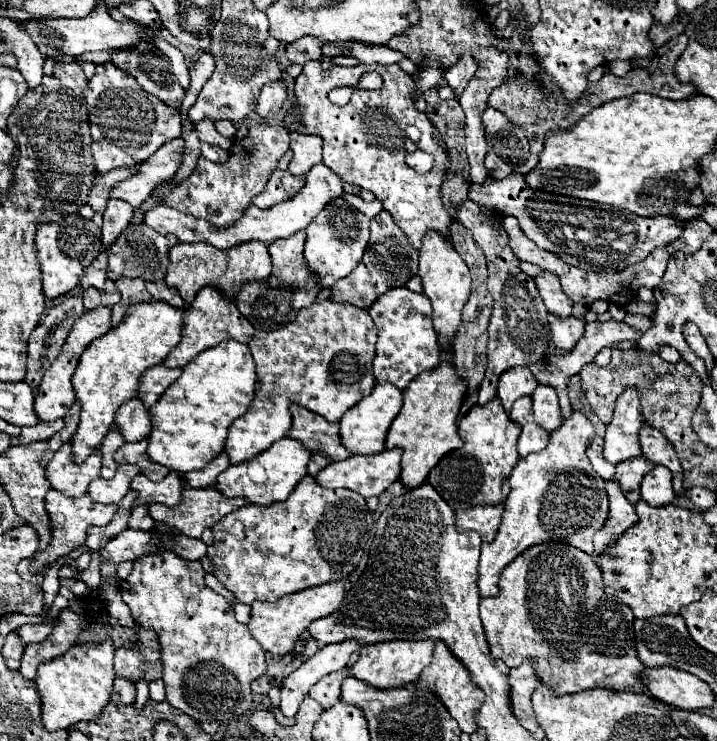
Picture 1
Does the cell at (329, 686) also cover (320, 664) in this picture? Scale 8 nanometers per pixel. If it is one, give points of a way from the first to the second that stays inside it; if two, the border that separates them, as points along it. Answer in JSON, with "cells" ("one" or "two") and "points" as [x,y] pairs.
{"cells":"two","points":[[309,696],[311,688],[316,686],[320,679],[333,672],[347,668]]}

